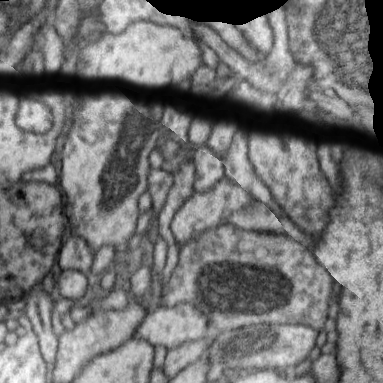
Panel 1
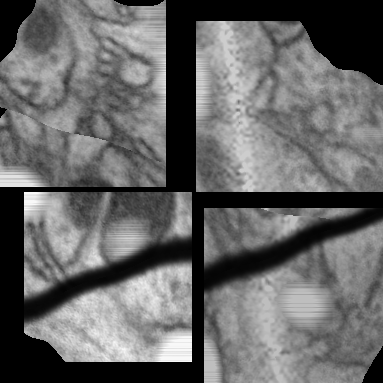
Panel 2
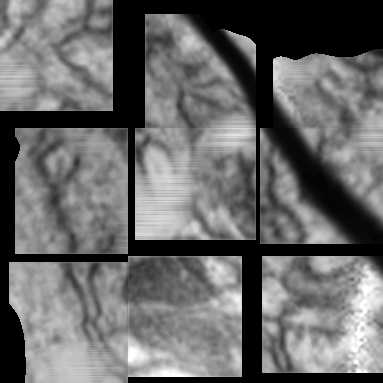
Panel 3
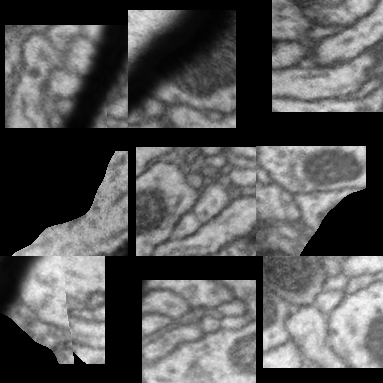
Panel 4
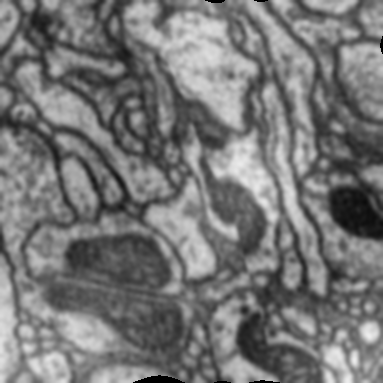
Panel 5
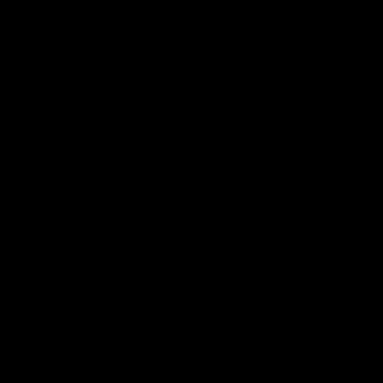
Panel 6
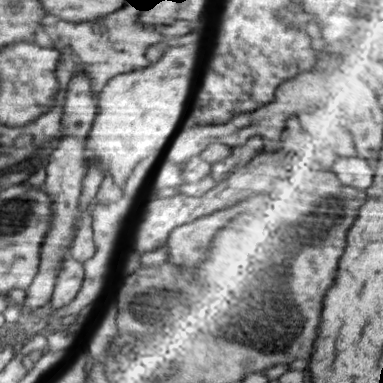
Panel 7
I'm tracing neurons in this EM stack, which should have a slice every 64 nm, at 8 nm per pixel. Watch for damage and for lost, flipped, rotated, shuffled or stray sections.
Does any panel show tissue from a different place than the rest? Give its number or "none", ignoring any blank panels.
none

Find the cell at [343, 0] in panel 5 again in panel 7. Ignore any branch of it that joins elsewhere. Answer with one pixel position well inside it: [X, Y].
[72, 0]

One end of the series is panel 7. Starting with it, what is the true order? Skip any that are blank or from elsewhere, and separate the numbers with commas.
7, 5, 4, 3, 2, 1

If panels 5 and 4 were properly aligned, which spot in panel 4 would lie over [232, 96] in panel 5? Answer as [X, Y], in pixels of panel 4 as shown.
[315, 7]

